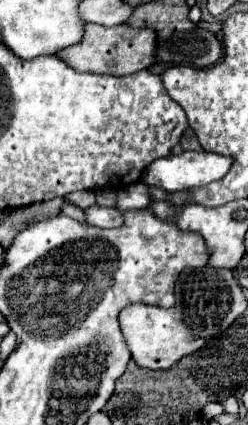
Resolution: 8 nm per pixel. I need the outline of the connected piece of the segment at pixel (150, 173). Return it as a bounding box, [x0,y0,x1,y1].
[142,150,232,192]

